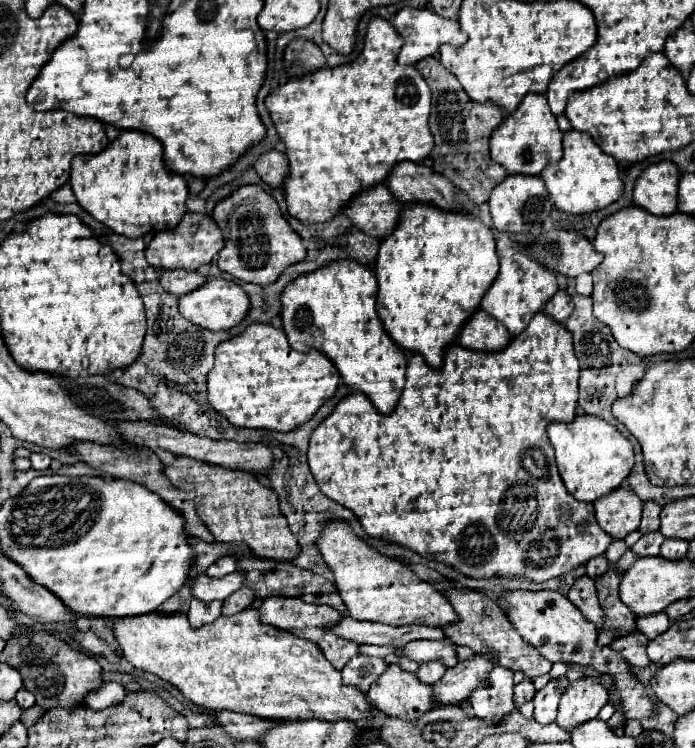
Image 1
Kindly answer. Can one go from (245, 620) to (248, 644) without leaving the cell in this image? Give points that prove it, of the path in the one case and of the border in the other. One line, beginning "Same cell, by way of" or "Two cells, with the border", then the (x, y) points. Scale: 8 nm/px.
Same cell, by way of (245, 632)

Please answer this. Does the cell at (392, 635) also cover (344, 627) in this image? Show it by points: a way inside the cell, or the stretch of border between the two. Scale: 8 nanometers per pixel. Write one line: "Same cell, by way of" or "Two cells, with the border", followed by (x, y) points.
Same cell, by way of (391, 633)

